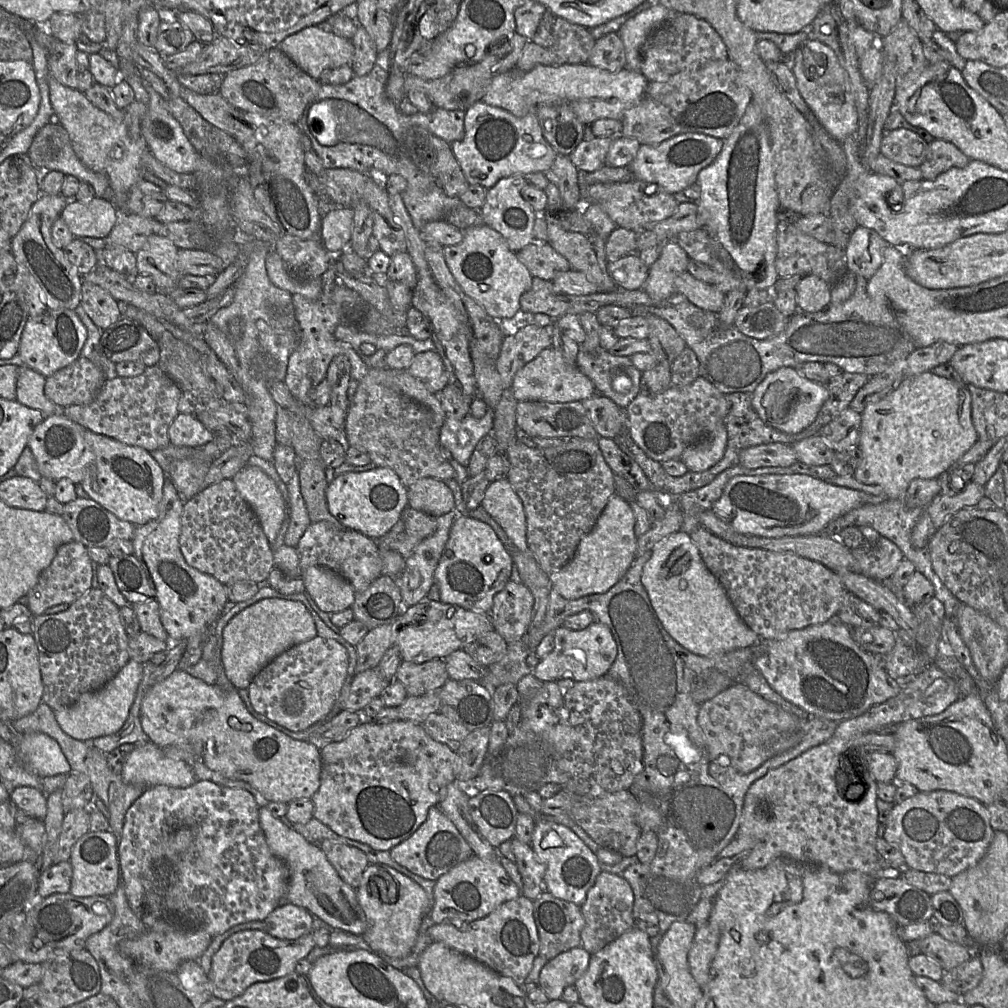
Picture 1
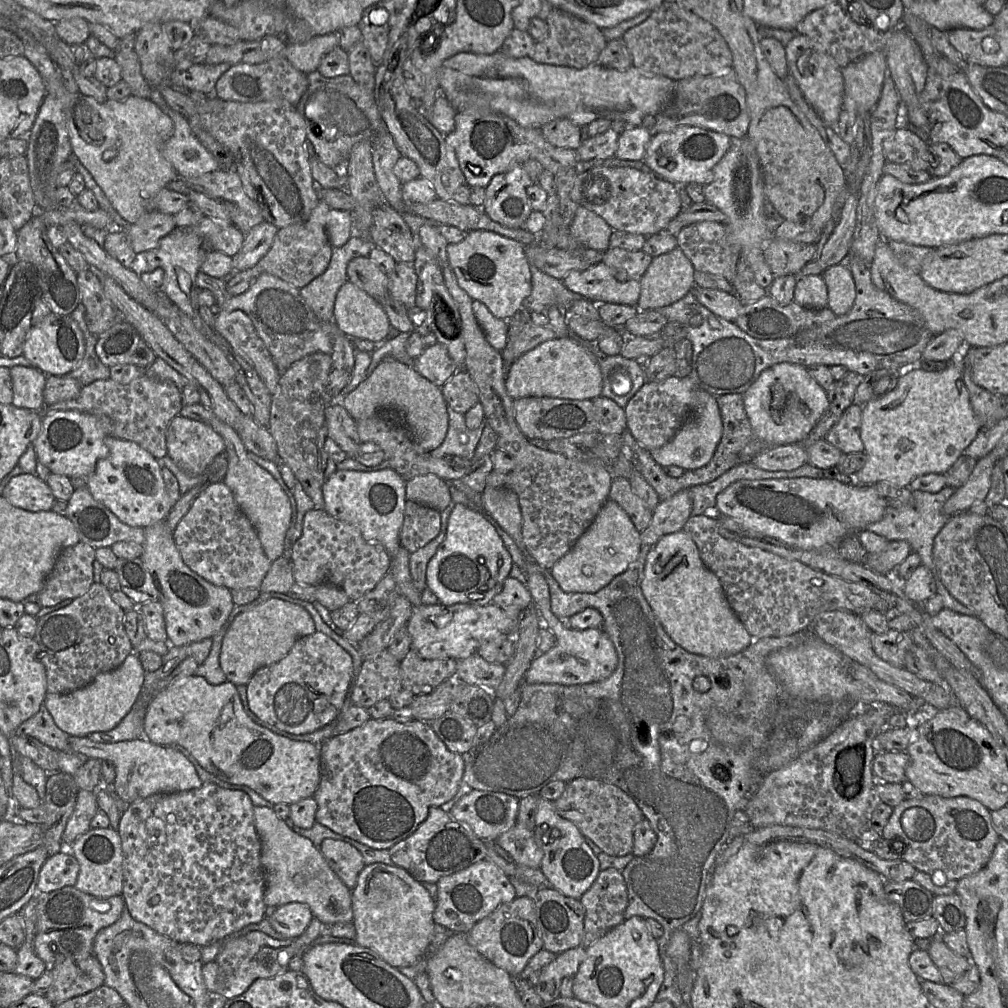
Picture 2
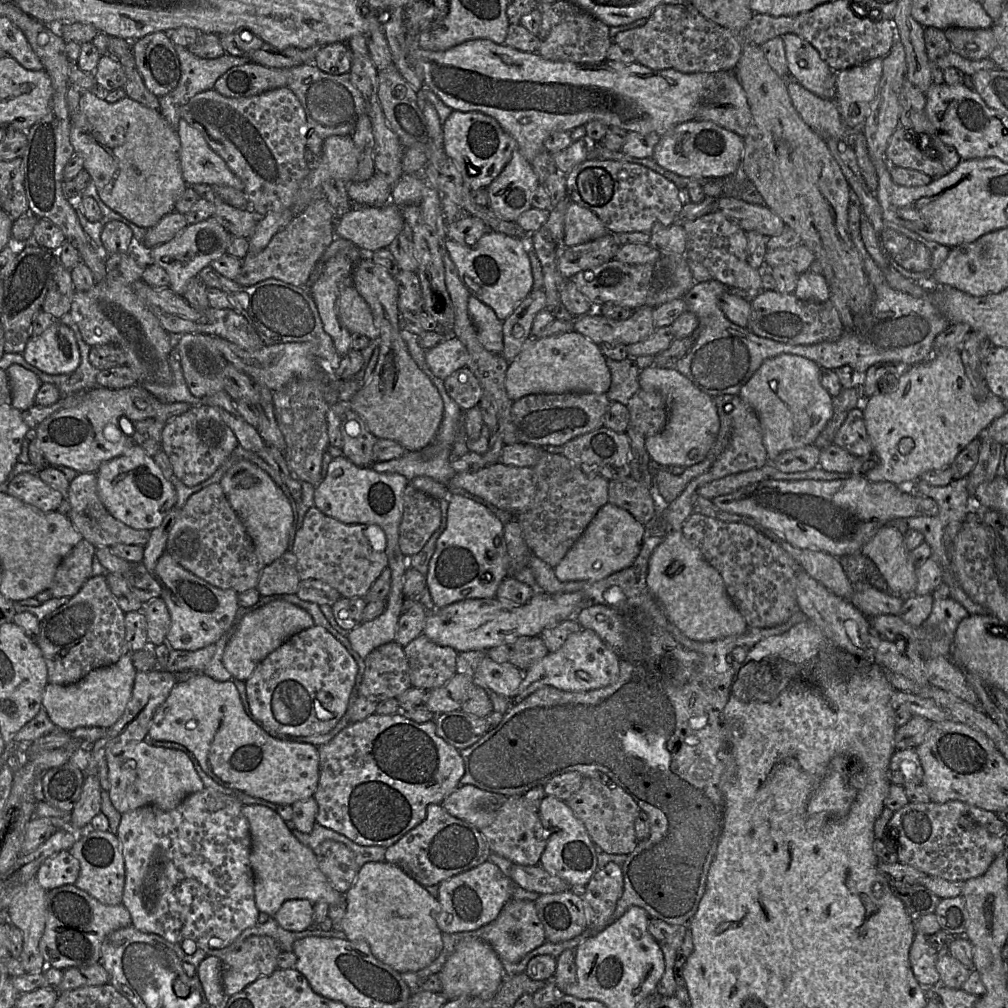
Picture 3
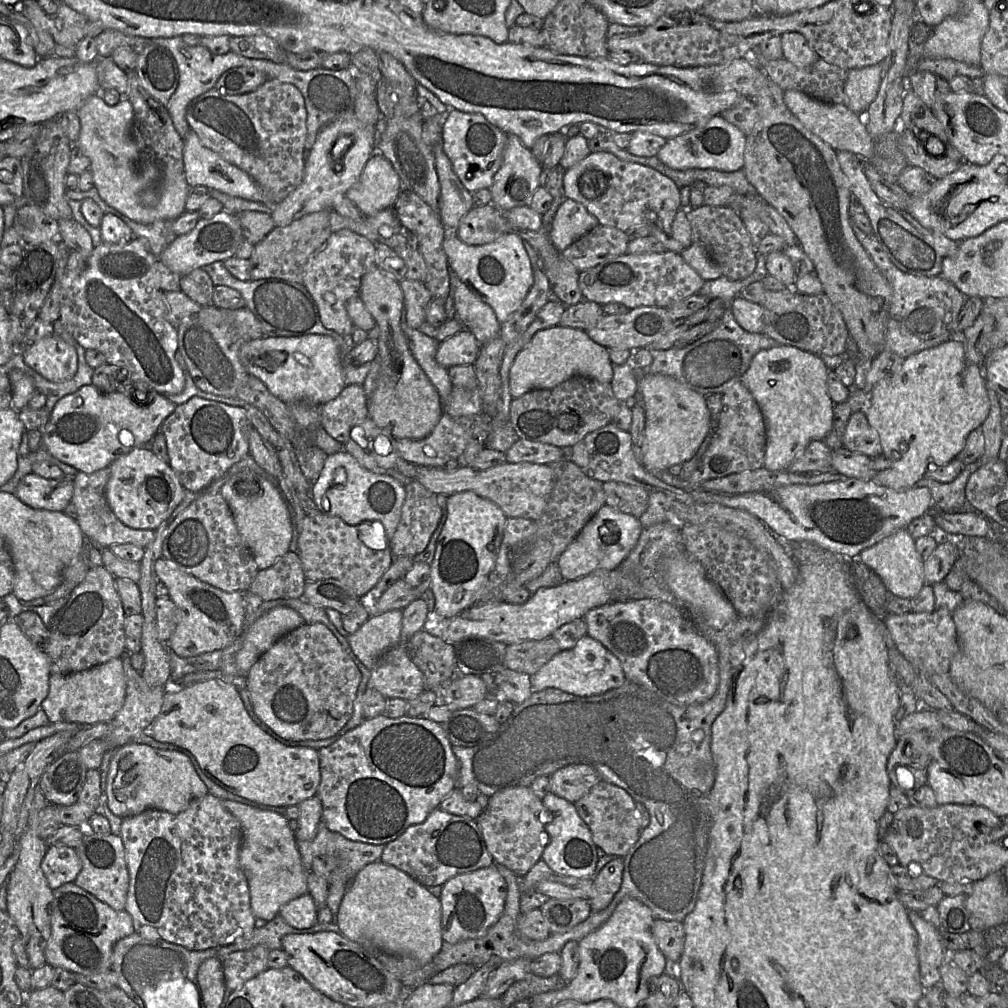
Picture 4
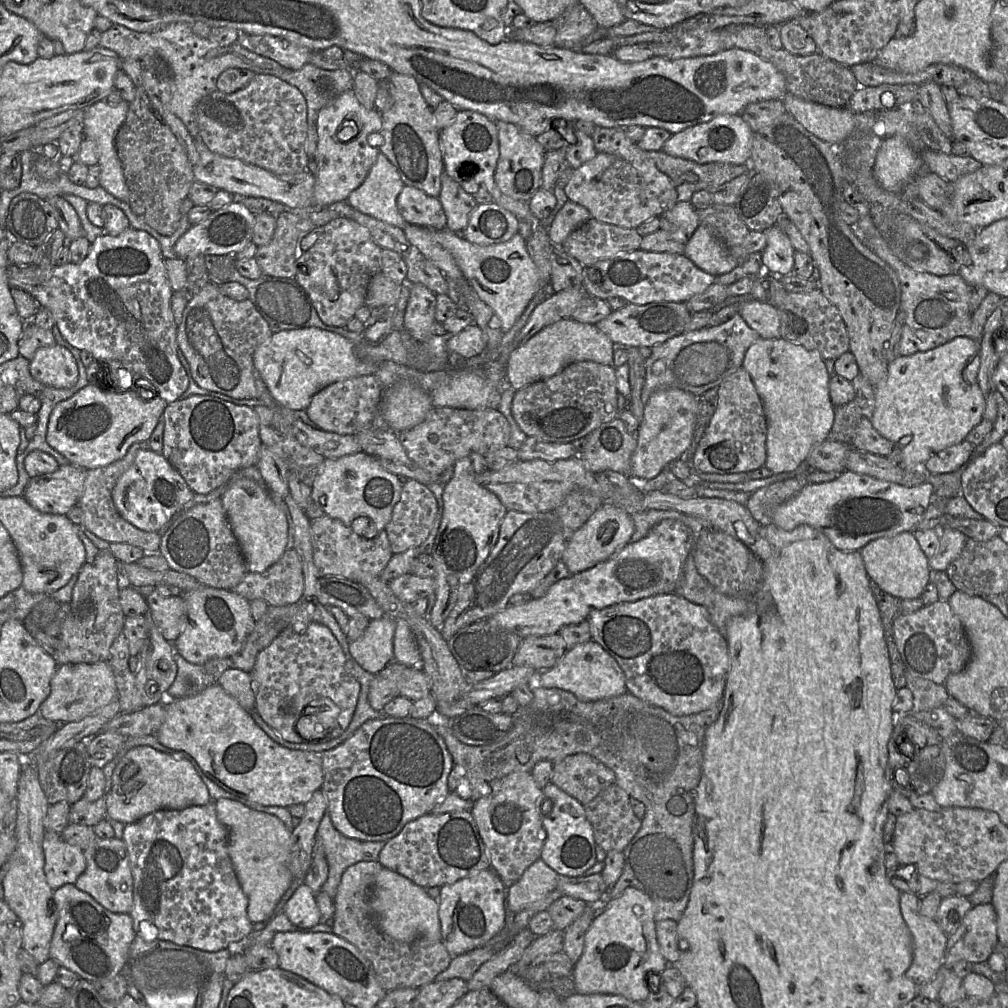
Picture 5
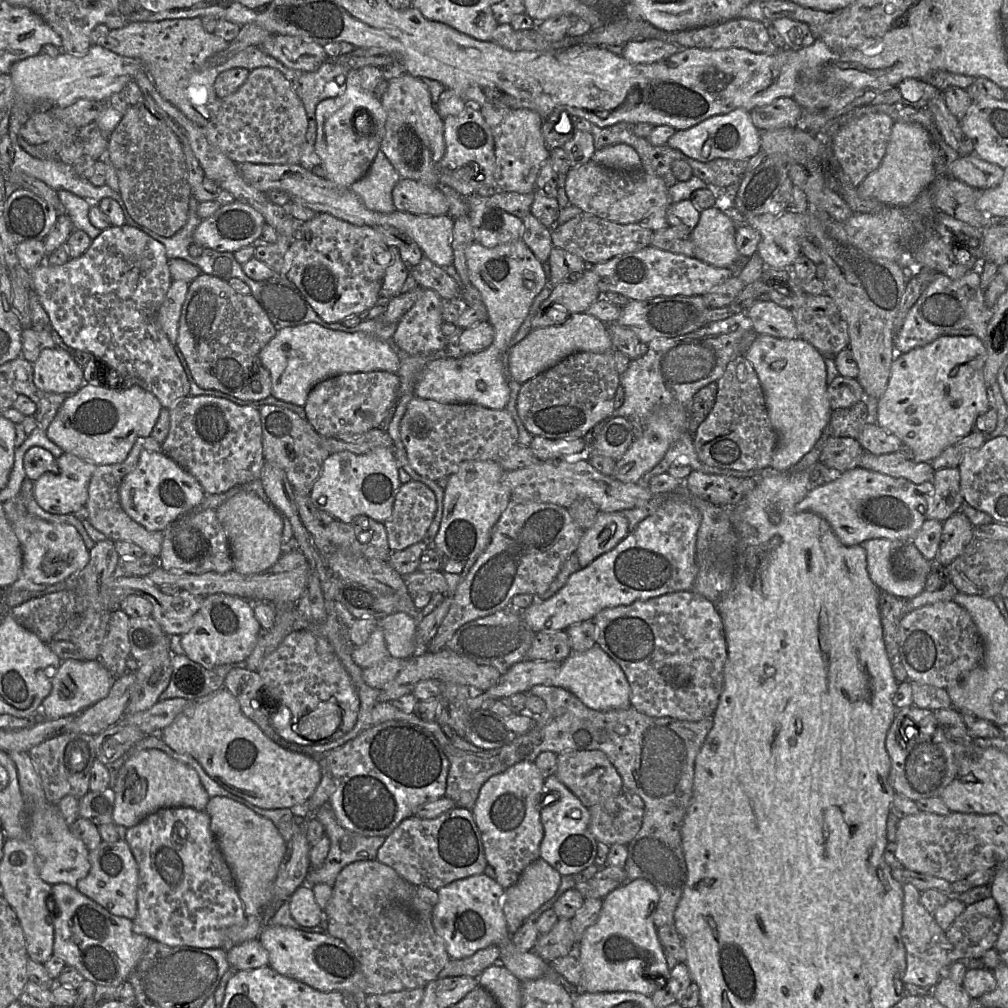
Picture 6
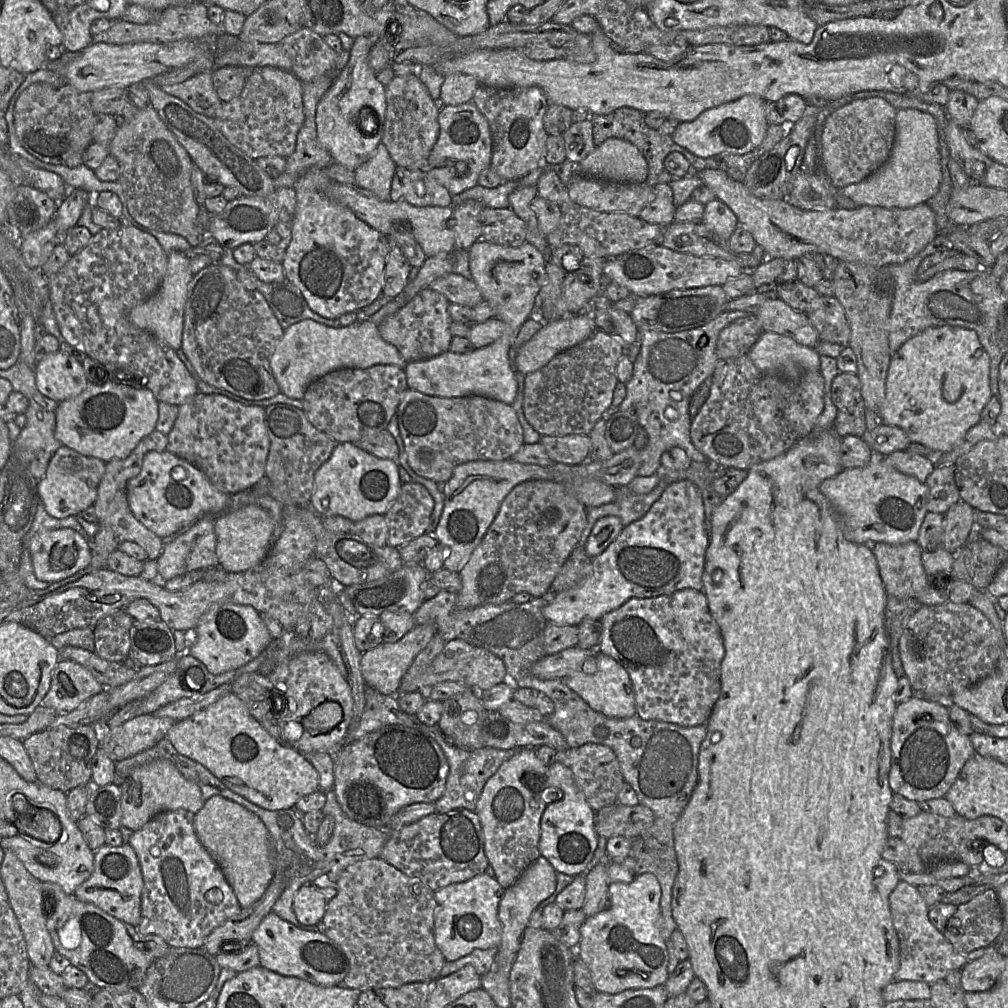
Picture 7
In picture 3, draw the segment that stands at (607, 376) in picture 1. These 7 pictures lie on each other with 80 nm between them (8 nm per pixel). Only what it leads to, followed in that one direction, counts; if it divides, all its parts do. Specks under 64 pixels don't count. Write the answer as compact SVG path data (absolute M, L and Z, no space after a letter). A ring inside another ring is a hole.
M627 357L621 361L606 358L606 364L611 373L611 384L605 393L610 401L628 404L631 397L640 389L640 369L634 358Z

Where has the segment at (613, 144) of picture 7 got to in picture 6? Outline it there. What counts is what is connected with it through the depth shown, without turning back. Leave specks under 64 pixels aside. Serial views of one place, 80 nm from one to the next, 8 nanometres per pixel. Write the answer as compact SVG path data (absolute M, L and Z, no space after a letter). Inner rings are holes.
M615 144L596 150L591 161L607 168L629 173L638 172L642 169L642 162L638 153L626 144Z

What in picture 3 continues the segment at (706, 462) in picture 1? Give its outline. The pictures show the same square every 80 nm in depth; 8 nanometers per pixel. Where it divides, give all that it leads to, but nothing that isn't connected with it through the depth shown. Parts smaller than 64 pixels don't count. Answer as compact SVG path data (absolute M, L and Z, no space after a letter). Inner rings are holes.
M652 365L640 370L638 379L640 389L662 393L668 405L665 428L660 433L645 439L646 450L652 462L659 466L683 468L701 462L715 443L720 428L713 397L699 390L675 368L664 369Z

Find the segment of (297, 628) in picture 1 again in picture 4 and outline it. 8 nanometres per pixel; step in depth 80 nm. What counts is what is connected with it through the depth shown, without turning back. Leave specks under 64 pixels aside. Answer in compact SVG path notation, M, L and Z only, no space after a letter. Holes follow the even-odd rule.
M276 607L261 616L242 634L243 644L236 654L239 675L247 676L255 662L282 636L304 625L295 610Z

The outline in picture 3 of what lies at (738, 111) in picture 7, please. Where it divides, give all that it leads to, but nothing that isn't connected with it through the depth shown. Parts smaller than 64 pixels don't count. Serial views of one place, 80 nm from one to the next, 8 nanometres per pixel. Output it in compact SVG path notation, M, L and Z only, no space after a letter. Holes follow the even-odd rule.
M691 120L660 136L652 158L658 165L683 177L726 177L741 171L744 138L711 121Z

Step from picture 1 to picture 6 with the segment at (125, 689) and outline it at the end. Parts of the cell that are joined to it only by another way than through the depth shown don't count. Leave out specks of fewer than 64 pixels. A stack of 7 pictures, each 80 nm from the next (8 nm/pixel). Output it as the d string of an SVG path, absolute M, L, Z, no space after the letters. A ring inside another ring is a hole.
M61 660L53 680L50 694L43 700L44 716L47 720L68 715L79 715L105 698L115 679L98 660Z

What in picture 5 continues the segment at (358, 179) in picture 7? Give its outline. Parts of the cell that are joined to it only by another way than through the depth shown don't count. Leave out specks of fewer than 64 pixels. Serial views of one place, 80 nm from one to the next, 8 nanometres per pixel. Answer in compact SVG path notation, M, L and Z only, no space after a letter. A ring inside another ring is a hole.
M379 152L364 182L348 196L355 209L400 229L408 224L397 207L397 198L405 184L396 167Z

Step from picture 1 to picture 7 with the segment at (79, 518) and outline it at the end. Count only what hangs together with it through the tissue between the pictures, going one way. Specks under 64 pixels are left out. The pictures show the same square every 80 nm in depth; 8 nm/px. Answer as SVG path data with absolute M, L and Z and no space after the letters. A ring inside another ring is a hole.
M154 430L139 441L127 458L107 462L93 504L97 523L109 526L120 541L131 541L140 545L146 551L149 560L156 560L160 556L164 547L162 538L148 530L134 517L127 502L126 485L131 478L140 472L144 455L150 451L162 452L166 449L166 445L167 436Z

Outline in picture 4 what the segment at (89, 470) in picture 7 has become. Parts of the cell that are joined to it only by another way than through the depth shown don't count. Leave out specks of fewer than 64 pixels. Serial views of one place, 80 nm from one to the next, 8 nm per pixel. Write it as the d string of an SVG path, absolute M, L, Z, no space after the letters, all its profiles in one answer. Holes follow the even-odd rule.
M30 473L20 480L14 495L34 509L63 511L72 500L73 489L73 477L46 479Z

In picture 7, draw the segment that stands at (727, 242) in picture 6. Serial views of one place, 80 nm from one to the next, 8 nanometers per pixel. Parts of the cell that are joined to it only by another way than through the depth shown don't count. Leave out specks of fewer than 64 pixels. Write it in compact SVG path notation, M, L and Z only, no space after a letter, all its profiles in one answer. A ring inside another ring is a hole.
M718 199L704 205L702 224L713 234L719 245L725 245L738 227L735 214Z

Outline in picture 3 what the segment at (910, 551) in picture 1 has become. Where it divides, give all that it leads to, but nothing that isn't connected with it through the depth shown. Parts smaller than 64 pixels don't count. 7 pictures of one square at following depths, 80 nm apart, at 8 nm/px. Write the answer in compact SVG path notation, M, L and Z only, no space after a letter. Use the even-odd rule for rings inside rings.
M968 478L952 480L947 486L931 486L927 482L918 479L912 485L912 491L916 495L922 495L933 499L938 505L936 516L914 516L899 518L889 522L887 525L893 526L903 534L909 530L916 530L922 533L924 541L931 548L931 557L939 564L943 582L950 588L950 597L960 603L970 615L991 615L991 611L980 604L975 603L963 590L953 567L951 557L951 544L957 532L965 522L967 513L971 510L971 499L967 489Z

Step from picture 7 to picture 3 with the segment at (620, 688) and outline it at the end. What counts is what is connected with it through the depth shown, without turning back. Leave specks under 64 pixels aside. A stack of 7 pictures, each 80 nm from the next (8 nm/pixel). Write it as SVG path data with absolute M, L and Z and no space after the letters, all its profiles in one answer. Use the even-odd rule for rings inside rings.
M580 629L570 634L559 650L547 654L525 671L518 693L511 703L517 704L538 689L546 686L568 692L599 689L616 682L619 673L619 655L595 631Z

